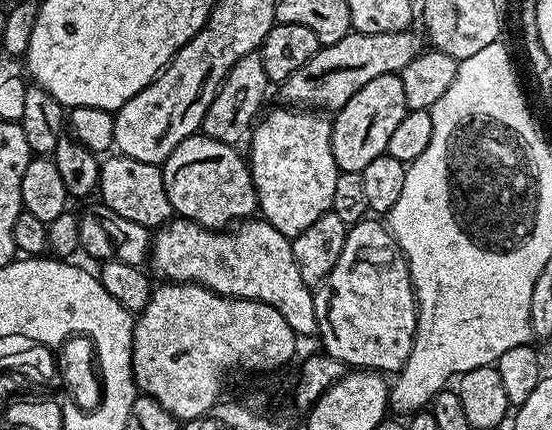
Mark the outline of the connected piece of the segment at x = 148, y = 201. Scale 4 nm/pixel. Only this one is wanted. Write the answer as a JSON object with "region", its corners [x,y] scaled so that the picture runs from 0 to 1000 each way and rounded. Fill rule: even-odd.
{"region":[[[217,356],[199,358],[183,381],[176,444],[179,456],[183,453],[181,470],[188,481],[208,486],[216,505],[232,505],[250,523],[272,533],[301,526],[317,500],[310,467],[303,467],[303,440],[295,440],[292,391],[281,379],[245,374],[245,365],[230,365]]]}

